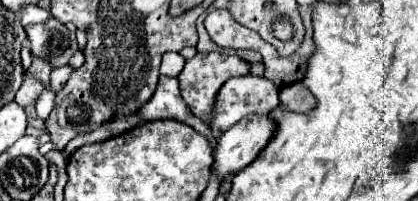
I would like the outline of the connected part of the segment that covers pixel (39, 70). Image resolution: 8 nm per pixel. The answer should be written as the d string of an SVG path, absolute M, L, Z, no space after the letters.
M34 59L32 67L30 67L30 73L34 77L38 77L44 85L48 85L48 81L50 81L50 71L52 71L52 65L48 65L48 61L44 61L44 59Z

